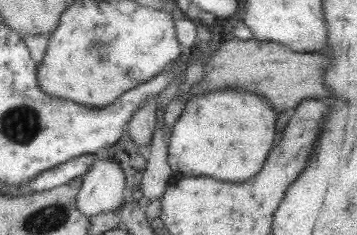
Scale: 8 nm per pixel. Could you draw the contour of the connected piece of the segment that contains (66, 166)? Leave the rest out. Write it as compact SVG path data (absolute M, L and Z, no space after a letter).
M90 154L80 155L67 160L57 167L40 173L38 177L34 177L34 179L28 183L28 188L36 193L56 188L56 186L62 184L68 184L74 177L84 176L96 159L98 159L96 154Z

